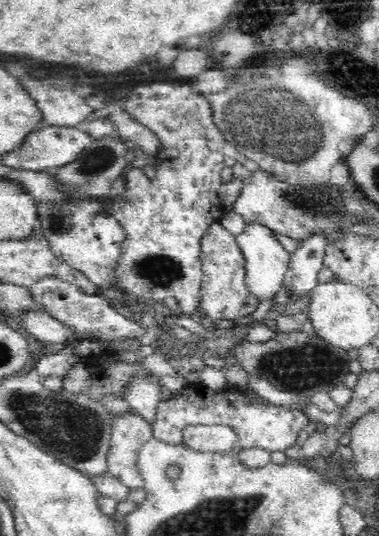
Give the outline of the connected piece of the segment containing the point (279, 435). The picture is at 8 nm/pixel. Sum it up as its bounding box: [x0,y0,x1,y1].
[153,384,307,451]

